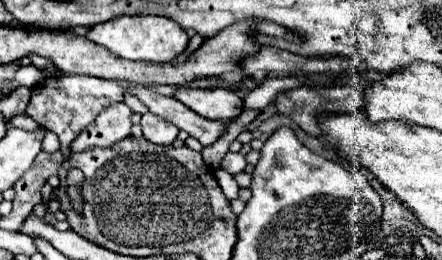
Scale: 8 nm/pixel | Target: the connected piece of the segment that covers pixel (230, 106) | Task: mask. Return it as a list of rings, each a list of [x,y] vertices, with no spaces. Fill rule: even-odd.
[[[180,86],[174,92],[174,98],[208,120],[232,120],[242,110],[242,100],[234,92],[224,88],[200,90],[190,86]]]

